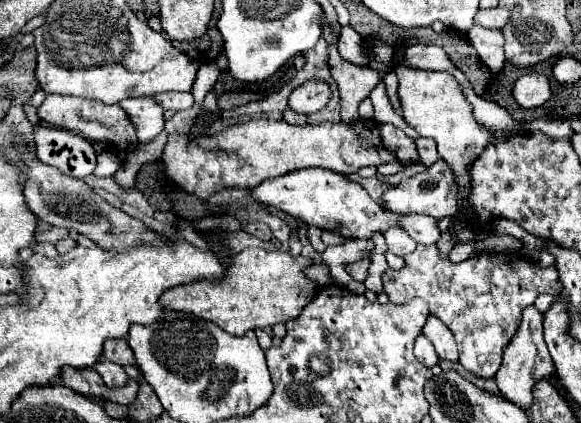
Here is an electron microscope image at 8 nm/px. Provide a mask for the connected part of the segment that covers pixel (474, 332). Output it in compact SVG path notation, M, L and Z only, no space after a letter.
M417 245L417 249L413 253L409 253L405 257L407 265L399 271L387 269L383 273L383 293L389 297L391 303L405 303L409 299L423 299L429 305L431 315L435 315L437 319L441 319L451 333L455 335L455 341L459 345L459 359L461 365L483 379L491 379L499 365L501 365L501 353L507 347L507 343L511 341L511 337L515 335L519 323L521 323L521 313L527 305L533 305L535 299L541 293L559 295L559 279L557 279L557 269L555 265L551 267L539 267L533 265L529 259L521 257L521 255L511 255L511 253L475 253L475 257L469 257L467 261L461 263L451 263L439 257L437 253L437 245L431 247L423 247Z

